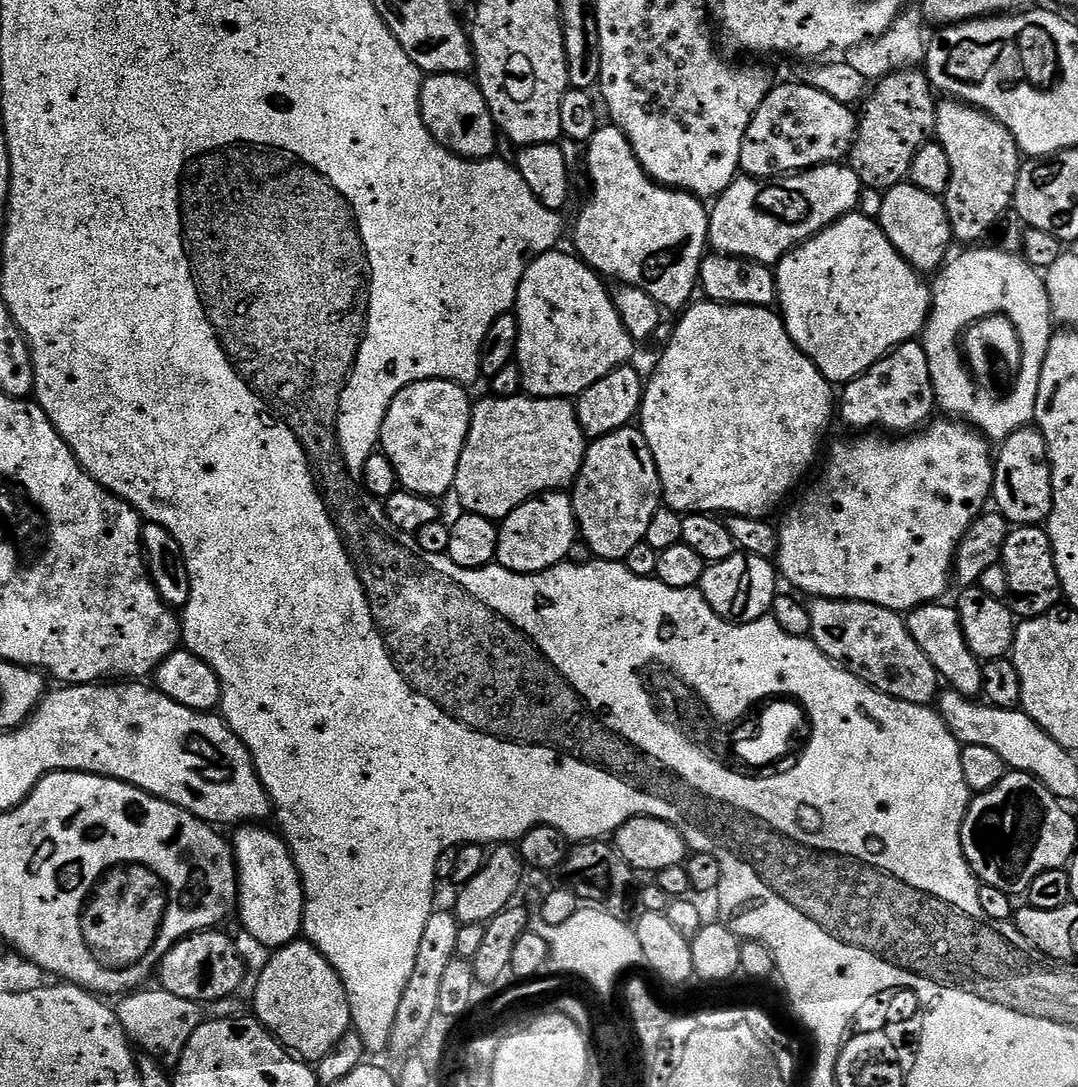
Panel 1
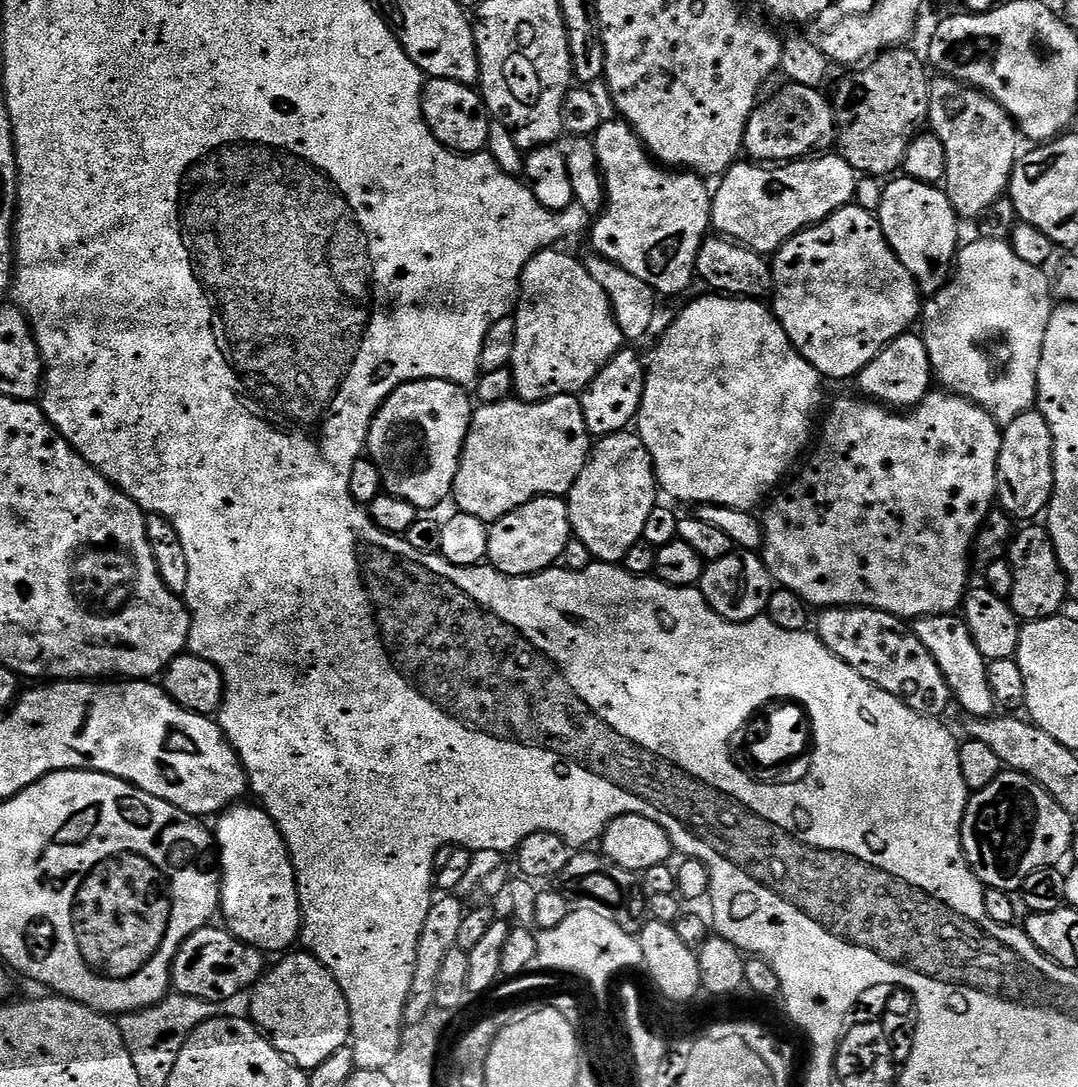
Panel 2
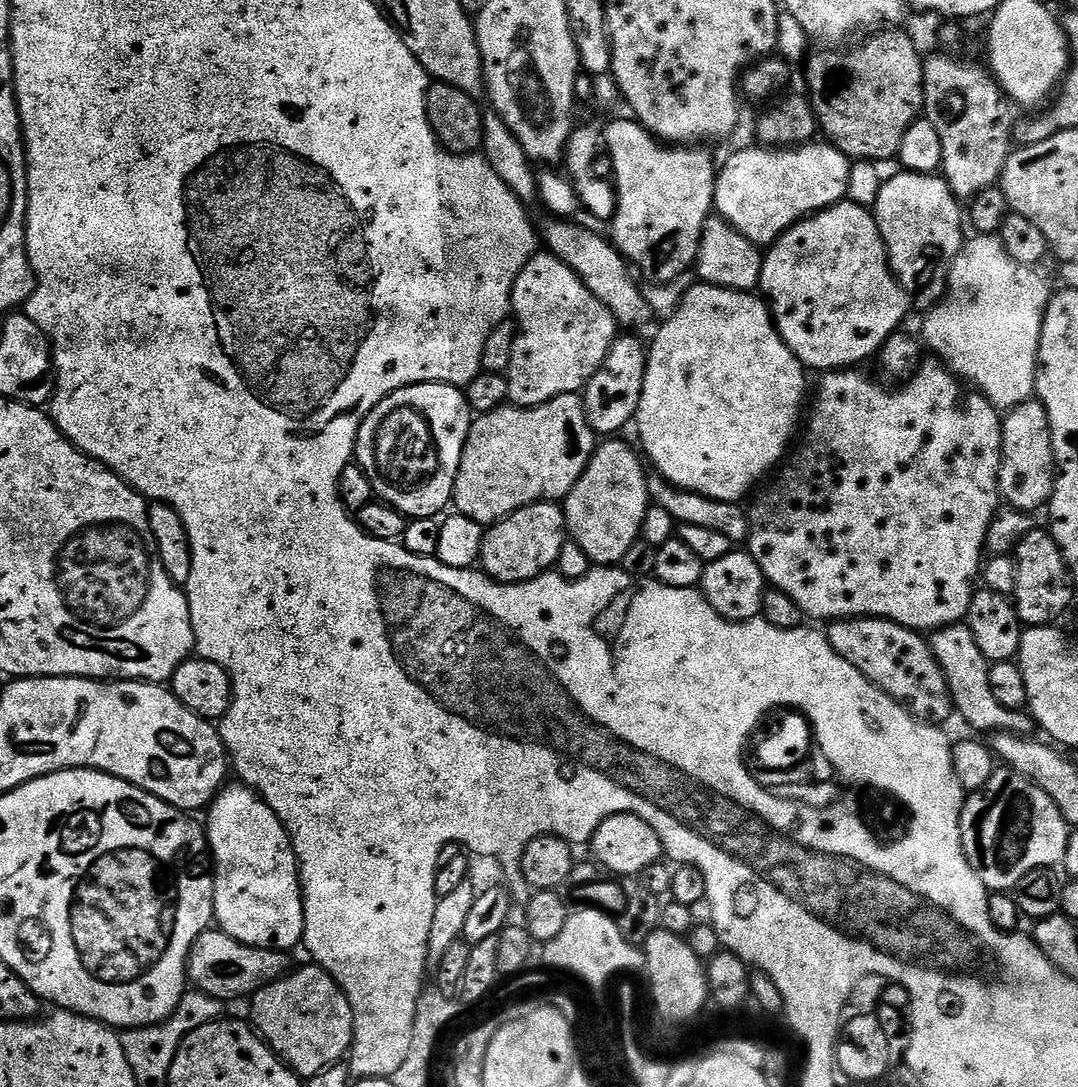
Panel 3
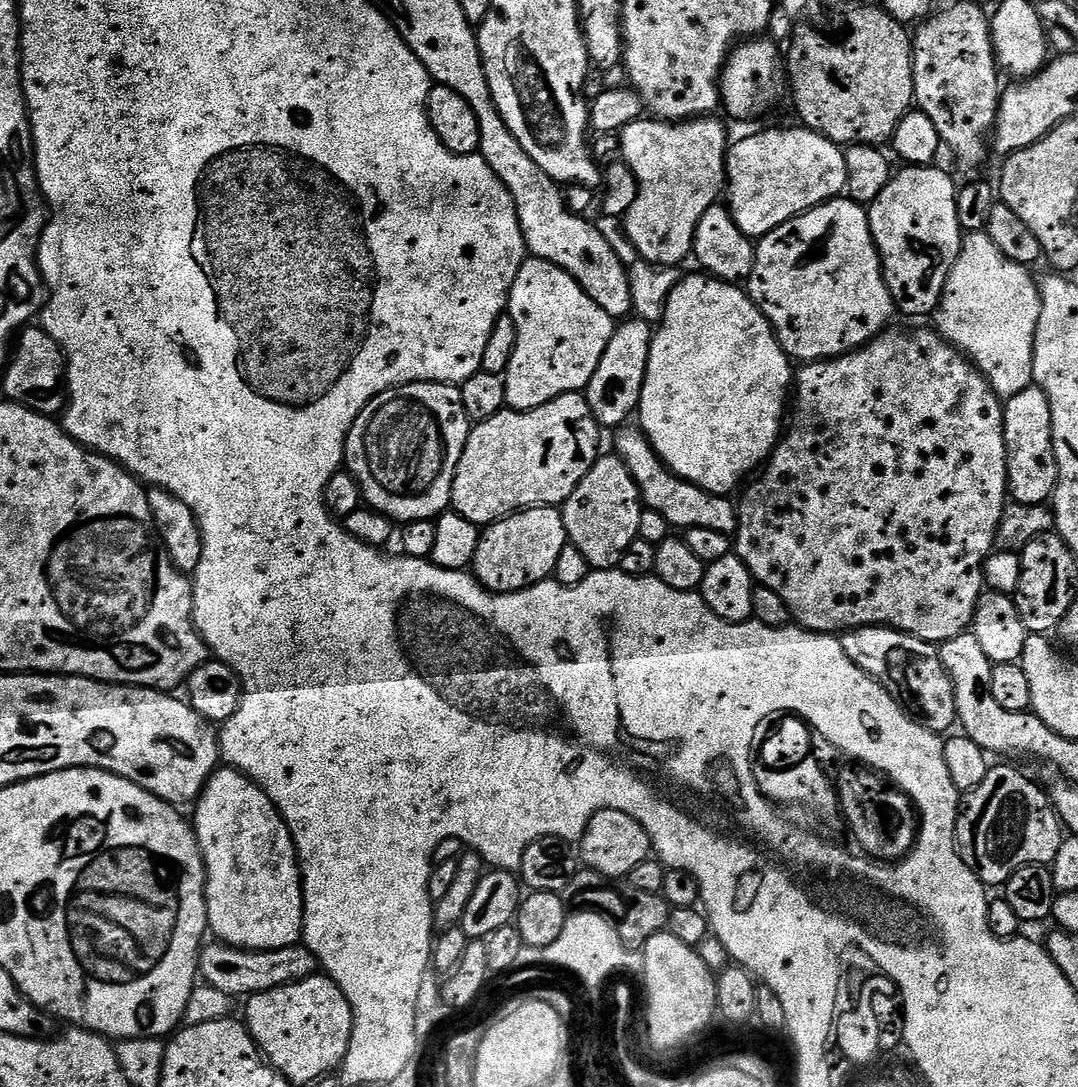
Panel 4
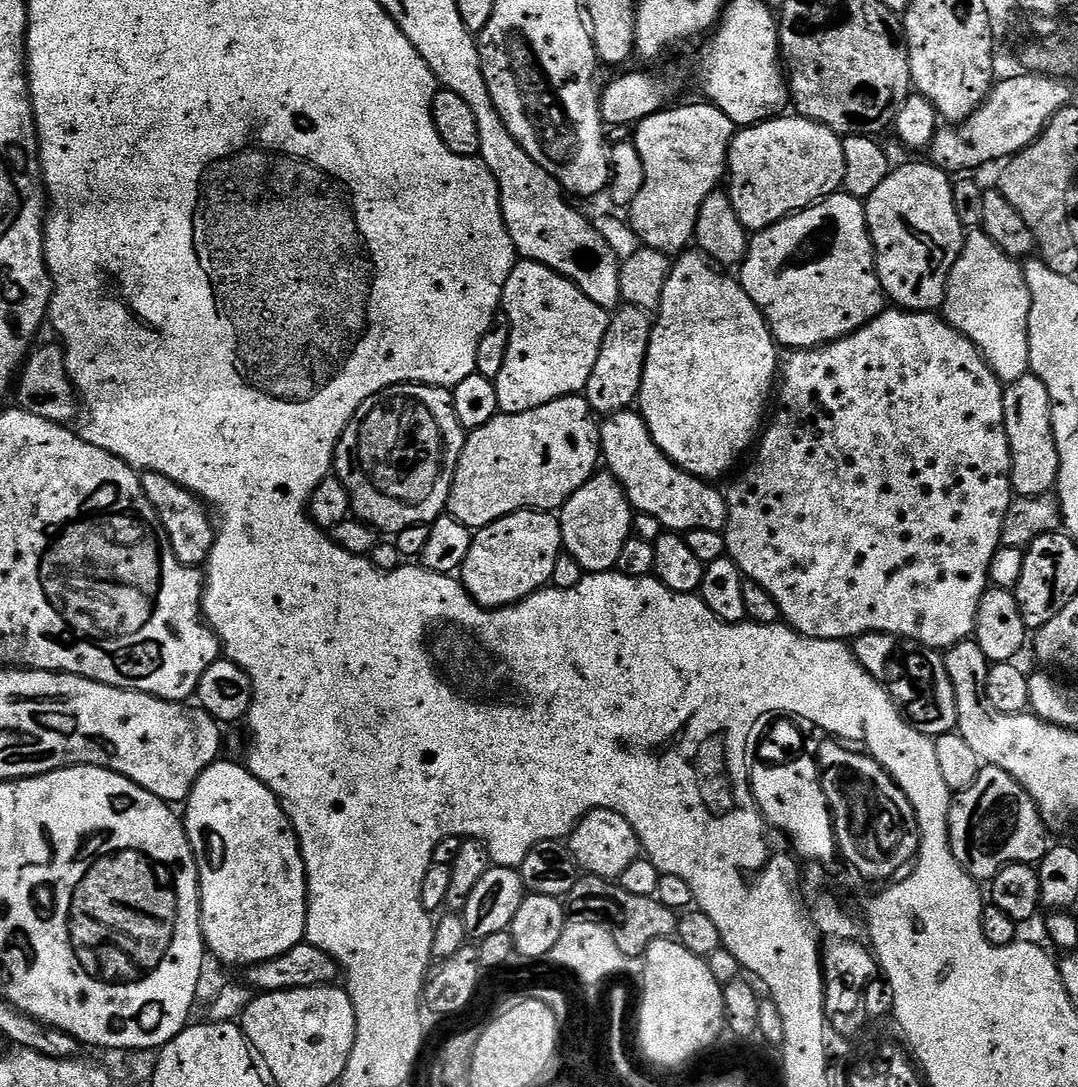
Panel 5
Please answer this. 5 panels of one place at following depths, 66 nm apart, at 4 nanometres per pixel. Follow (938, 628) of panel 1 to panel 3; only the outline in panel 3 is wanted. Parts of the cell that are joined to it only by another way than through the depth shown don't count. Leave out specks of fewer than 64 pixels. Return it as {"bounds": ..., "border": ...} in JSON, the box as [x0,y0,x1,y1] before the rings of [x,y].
{"bounds":[930,622,1034,733],"border":[[[961,622],[952,624],[948,628],[933,631],[930,636],[930,643],[932,652],[936,656],[936,661],[939,662],[940,669],[944,671],[944,677],[948,679],[948,689],[952,695],[952,707],[955,715],[957,717],[961,716],[961,718],[976,731],[973,733],[1031,733],[1031,728],[1034,728],[1034,721],[1031,715],[1025,714],[1023,711],[1011,712],[1010,710],[1006,710],[1006,706],[1001,706],[998,702],[998,698],[994,698],[994,694],[990,694],[990,661],[982,654],[982,650],[978,650],[978,642],[974,642],[974,634],[968,629],[967,623]]]}

